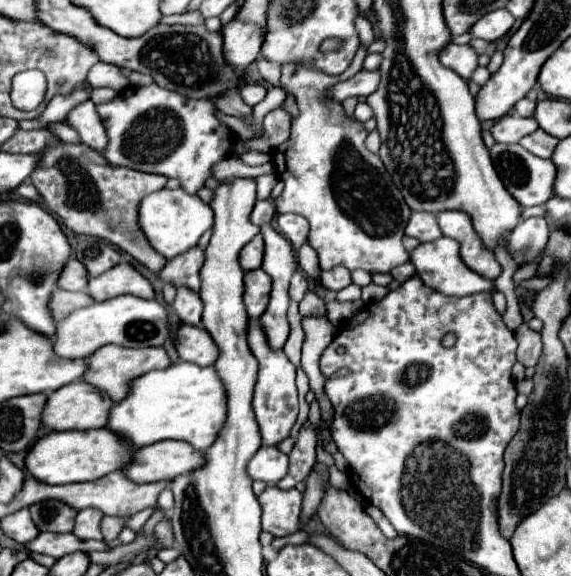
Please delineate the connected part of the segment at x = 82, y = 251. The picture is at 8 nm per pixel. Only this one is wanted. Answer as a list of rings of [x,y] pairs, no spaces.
[[[91,236],[79,238],[75,256],[77,256],[77,260],[81,260],[87,266],[89,276],[99,276],[121,262],[119,252],[107,240],[91,238]]]

